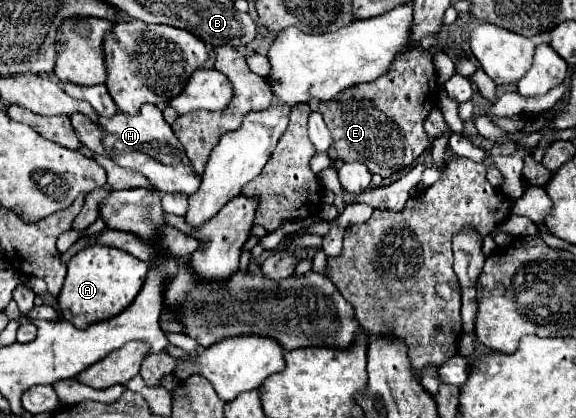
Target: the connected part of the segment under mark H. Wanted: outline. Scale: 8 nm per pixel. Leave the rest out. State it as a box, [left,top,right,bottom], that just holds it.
[71,105,201,195]

